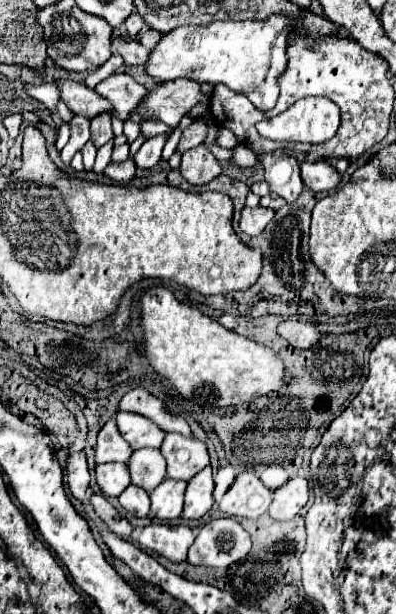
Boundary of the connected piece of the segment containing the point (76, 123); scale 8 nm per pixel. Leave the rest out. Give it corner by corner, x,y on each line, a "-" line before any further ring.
75,115
70,122
71,135
69,141
60,152
66,166
70,166
75,153
79,152
91,137
90,120
82,115

